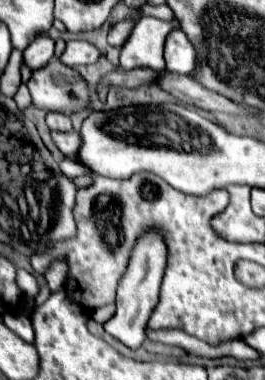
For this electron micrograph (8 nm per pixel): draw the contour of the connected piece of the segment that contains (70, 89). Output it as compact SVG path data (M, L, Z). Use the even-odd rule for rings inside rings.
M57 58L31 74L29 92L33 104L45 112L75 114L87 110L91 104L87 82Z

